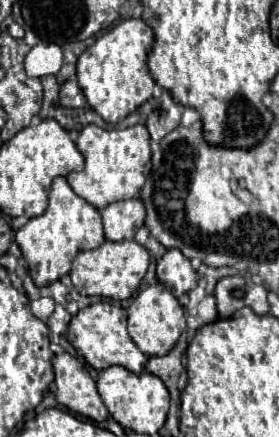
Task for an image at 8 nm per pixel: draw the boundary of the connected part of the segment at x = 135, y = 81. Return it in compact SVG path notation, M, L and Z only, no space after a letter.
M124 19L78 57L78 85L86 95L88 106L106 123L122 121L152 97L154 79L146 65L152 43L154 33L142 19Z

